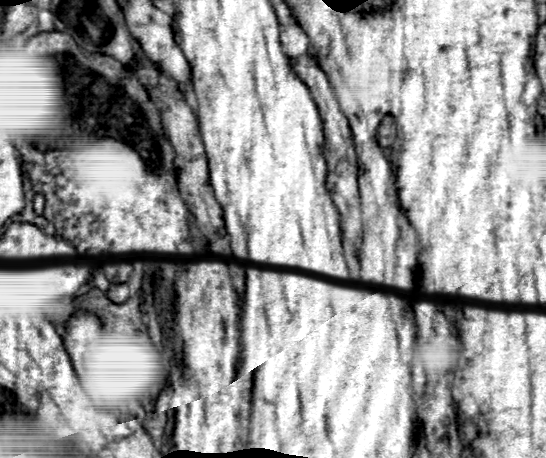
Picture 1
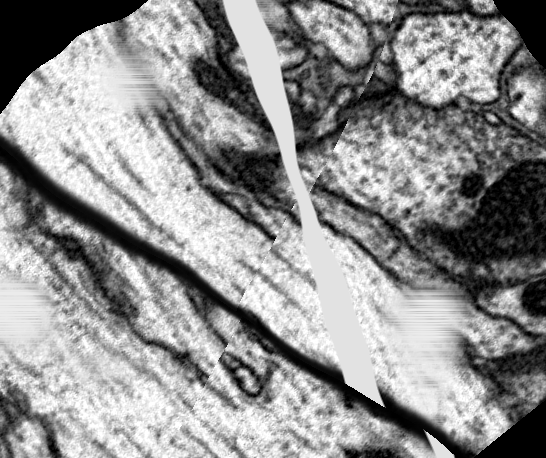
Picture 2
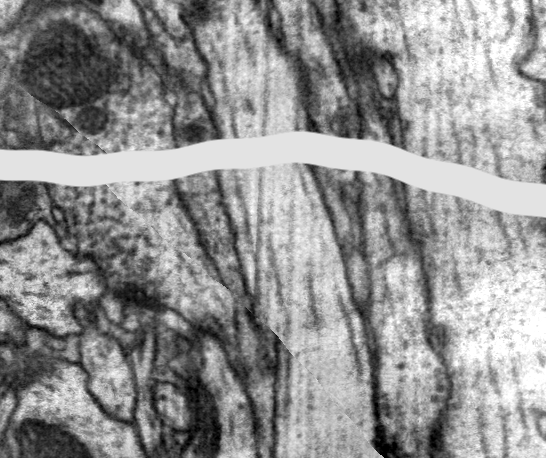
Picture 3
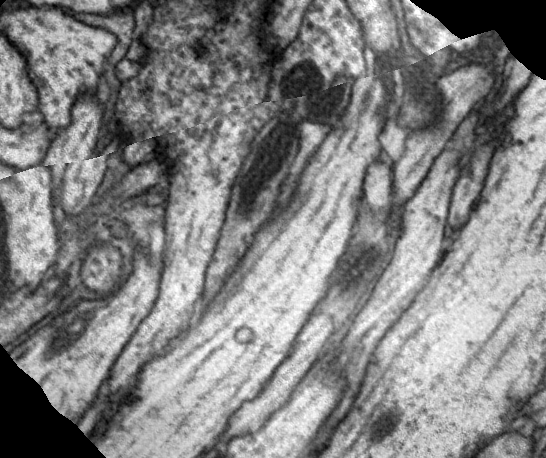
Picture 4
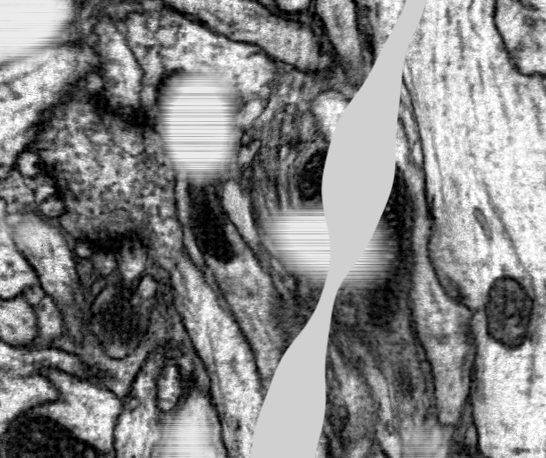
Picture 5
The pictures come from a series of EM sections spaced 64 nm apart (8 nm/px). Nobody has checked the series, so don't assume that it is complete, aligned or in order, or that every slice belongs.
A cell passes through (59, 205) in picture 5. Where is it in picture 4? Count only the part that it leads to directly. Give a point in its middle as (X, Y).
(125, 70)

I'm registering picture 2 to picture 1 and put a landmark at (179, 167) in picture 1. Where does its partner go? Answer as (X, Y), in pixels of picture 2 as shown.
(396, 239)

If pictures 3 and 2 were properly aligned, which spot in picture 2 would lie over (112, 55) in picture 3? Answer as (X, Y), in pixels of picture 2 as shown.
(490, 253)

